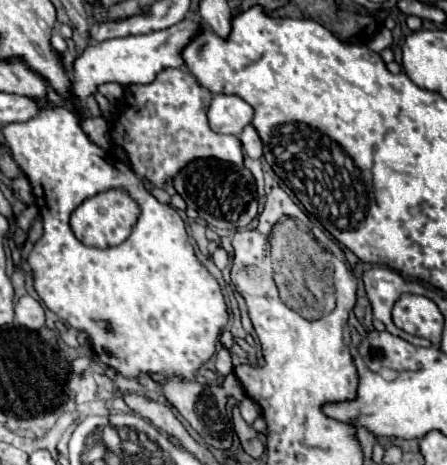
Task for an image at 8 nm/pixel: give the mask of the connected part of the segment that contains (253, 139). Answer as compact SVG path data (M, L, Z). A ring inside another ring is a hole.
M248 125L242 131L240 141L242 141L242 147L244 147L244 151L246 151L248 157L252 157L252 159L260 159L262 157L264 145L262 145L262 139L260 139L260 135L256 133L256 129L252 125Z

